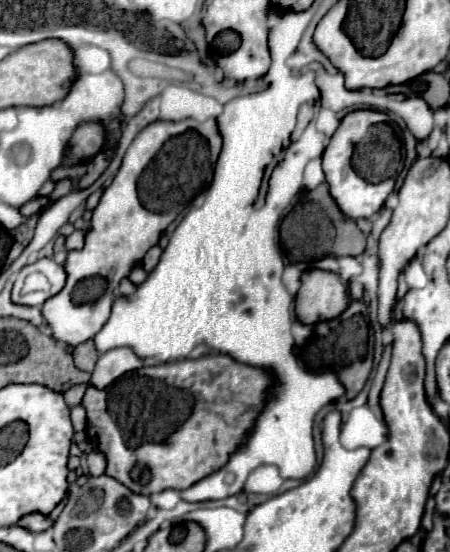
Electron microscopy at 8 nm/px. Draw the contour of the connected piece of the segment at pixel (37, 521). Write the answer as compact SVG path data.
M64 498L48 516L42 516L42 514L28 514L26 518L22 518L20 522L26 522L28 526L30 526L30 530L32 532L42 532L42 530L48 530L54 522L56 522L56 518L58 518L58 514L62 512L62 508L64 508L64 504L68 502L68 498Z

